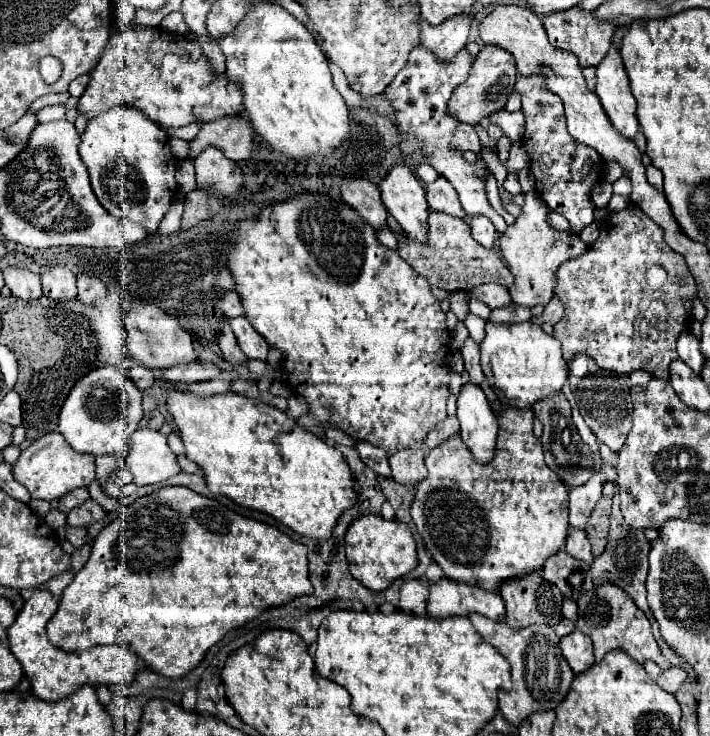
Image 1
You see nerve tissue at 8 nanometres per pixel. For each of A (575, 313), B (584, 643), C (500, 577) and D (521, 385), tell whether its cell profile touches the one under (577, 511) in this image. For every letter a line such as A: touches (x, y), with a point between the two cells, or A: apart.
A: apart
B: apart
C: touches (568, 508)
D: apart

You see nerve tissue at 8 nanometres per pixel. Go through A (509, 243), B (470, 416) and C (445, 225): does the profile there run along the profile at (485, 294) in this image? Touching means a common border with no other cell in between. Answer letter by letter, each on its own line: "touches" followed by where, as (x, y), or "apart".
A: touches (510, 294)
B: apart
C: touches (488, 282)

